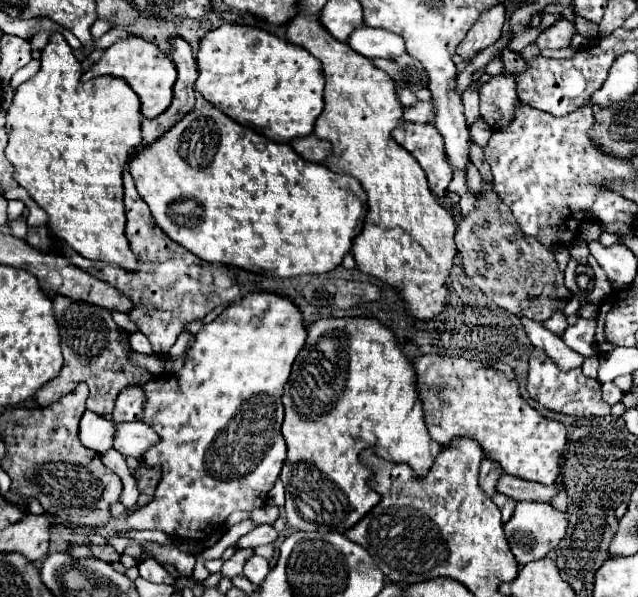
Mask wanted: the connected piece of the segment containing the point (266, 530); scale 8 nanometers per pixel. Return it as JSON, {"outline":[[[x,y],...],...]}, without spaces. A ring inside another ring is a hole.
{"outline":[[[261,525],[255,527],[253,531],[249,531],[247,535],[243,535],[233,547],[257,547],[257,545],[267,545],[273,543],[277,539],[277,531],[271,525]]]}

